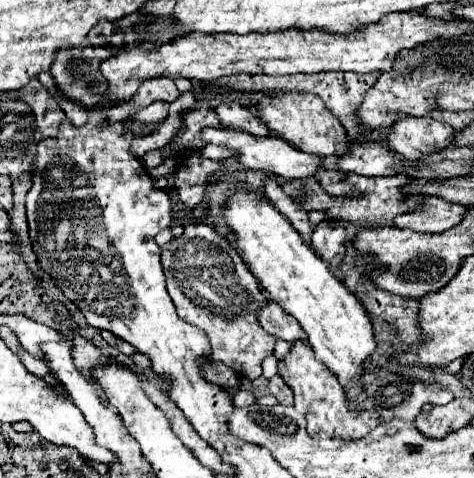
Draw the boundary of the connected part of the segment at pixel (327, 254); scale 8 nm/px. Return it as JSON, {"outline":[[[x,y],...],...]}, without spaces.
{"outline":[[[322,221],[312,231],[312,249],[330,265],[340,267],[344,261],[344,247],[346,245],[346,233],[344,225],[336,221]]]}

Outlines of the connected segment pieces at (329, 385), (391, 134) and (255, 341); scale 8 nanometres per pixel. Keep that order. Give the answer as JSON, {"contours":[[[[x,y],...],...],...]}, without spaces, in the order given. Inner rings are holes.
{"contours":[[[[300,341],[292,343],[292,351],[278,363],[278,373],[294,391],[294,409],[306,417],[308,435],[316,435],[322,431],[330,437],[360,439],[360,437],[368,435],[374,427],[390,423],[392,419],[414,421],[416,415],[420,415],[424,403],[446,405],[454,399],[452,393],[442,389],[438,383],[434,383],[434,385],[424,385],[418,381],[412,383],[410,379],[404,379],[396,373],[386,373],[384,369],[378,369],[376,375],[366,373],[364,377],[360,377],[360,385],[364,389],[366,399],[356,403],[356,407],[352,411],[346,391],[338,383],[338,377],[326,365],[322,365],[320,361],[314,359],[314,351],[310,345],[300,343]],[[400,395],[402,395],[402,403],[400,403]]],[[[400,115],[400,119],[388,129],[386,139],[396,153],[414,161],[422,159],[426,153],[434,153],[440,147],[448,147],[452,133],[452,127],[434,121],[432,117]]],[[[188,225],[180,237],[174,237],[162,247],[162,267],[166,273],[166,289],[176,305],[178,317],[208,335],[208,359],[222,361],[248,381],[260,377],[260,365],[274,353],[276,339],[268,335],[256,319],[256,311],[264,307],[268,299],[244,265],[234,241],[218,235],[210,225]]]]}

